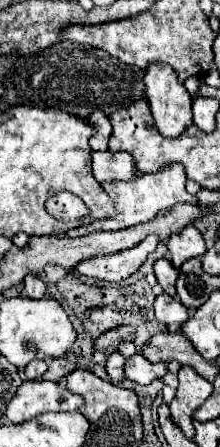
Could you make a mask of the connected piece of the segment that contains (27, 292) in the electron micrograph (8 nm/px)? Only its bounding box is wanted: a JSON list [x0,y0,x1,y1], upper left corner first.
[24,274,46,300]

